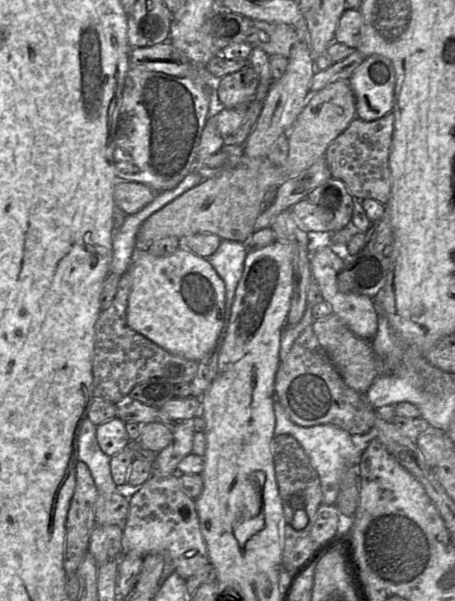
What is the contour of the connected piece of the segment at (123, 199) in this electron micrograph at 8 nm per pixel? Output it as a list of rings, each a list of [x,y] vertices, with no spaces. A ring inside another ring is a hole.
[[[117,181],[113,196],[115,205],[126,215],[131,215],[151,203],[157,194],[153,189],[141,183]]]

